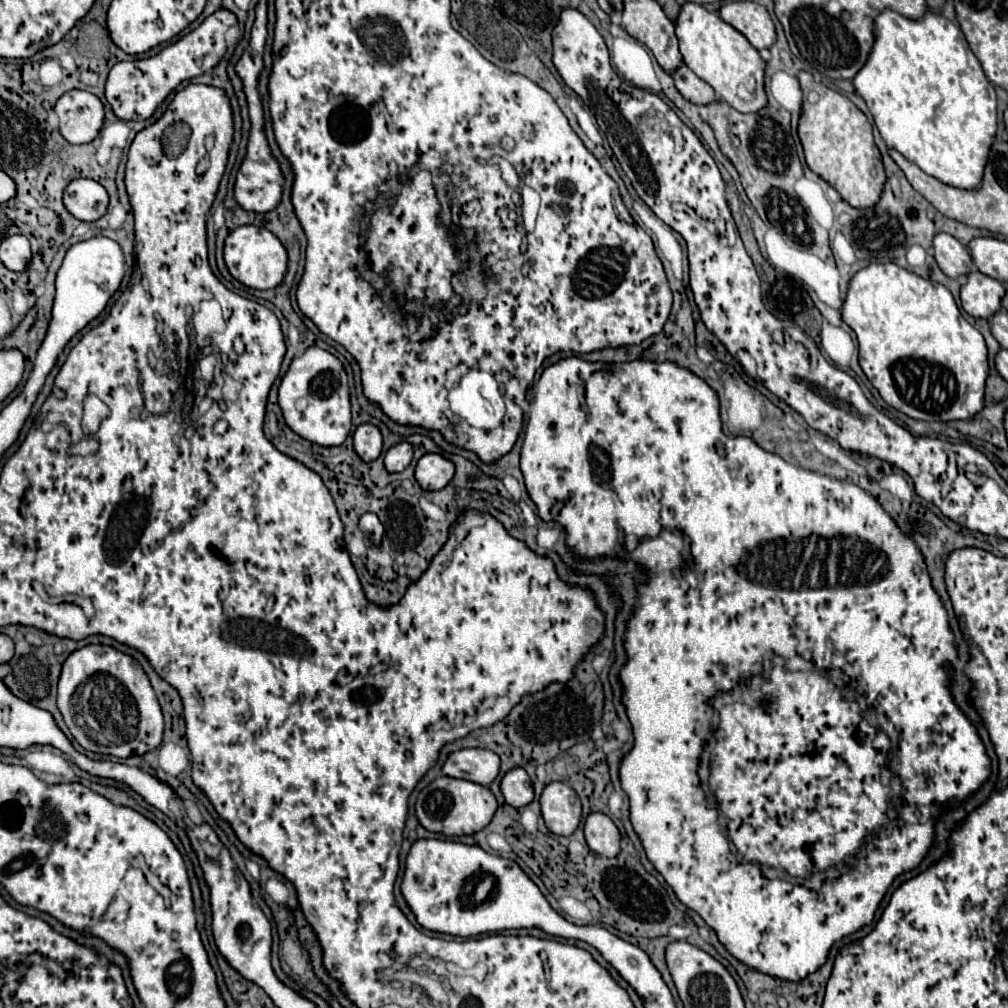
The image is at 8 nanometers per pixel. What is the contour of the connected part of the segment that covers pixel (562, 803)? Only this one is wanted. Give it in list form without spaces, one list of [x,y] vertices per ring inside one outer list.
[[[563,782],[545,786],[541,798],[541,814],[549,832],[557,836],[571,836],[581,820],[581,802],[575,790]]]

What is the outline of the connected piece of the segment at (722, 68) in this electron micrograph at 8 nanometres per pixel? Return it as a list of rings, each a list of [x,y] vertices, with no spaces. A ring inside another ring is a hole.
[[[685,2],[675,20],[675,34],[679,38],[679,52],[683,56],[683,62],[715,90],[717,98],[725,100],[739,112],[755,112],[767,104],[763,84],[765,62],[761,60],[759,52],[749,44],[749,40],[733,26],[723,22],[717,12],[709,12],[695,2]],[[739,86],[747,88],[753,99],[740,98]]]

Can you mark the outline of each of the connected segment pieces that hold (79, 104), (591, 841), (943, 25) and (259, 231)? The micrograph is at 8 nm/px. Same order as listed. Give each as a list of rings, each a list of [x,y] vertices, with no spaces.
[[[85,90],[65,92],[57,104],[59,132],[69,144],[89,144],[97,138],[103,126],[103,104],[101,100]]]
[[[595,812],[589,814],[585,820],[585,840],[587,846],[601,856],[613,858],[619,854],[619,842],[621,842],[621,834],[617,830],[617,826],[611,822],[609,816]]]
[[[887,8],[875,18],[873,34],[873,48],[865,66],[855,74],[853,86],[865,100],[885,144],[943,184],[977,188],[997,132],[997,98],[959,26],[941,14],[927,12],[921,20],[911,20]]]
[[[239,226],[235,228],[227,238],[225,238],[225,248],[223,248],[223,260],[227,270],[235,280],[249,288],[257,290],[269,290],[281,284],[283,274],[287,270],[287,252],[283,244],[263,226]]]

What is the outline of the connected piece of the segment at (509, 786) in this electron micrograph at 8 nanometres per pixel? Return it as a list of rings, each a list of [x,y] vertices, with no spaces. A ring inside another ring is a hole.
[[[513,768],[501,778],[501,792],[509,806],[521,808],[533,800],[533,786],[523,768]]]

